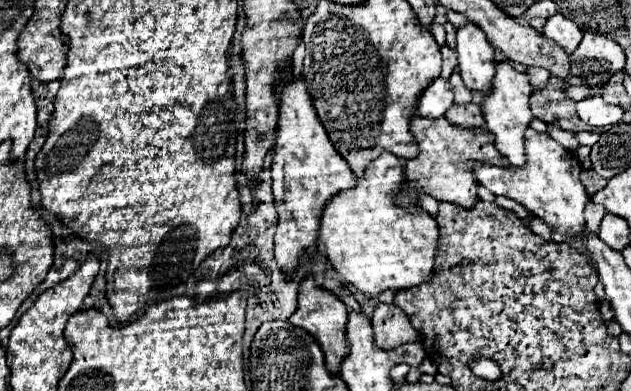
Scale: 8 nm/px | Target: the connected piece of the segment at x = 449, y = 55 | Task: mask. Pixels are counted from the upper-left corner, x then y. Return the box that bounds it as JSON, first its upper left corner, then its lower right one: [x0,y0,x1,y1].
[441,45,457,77]

